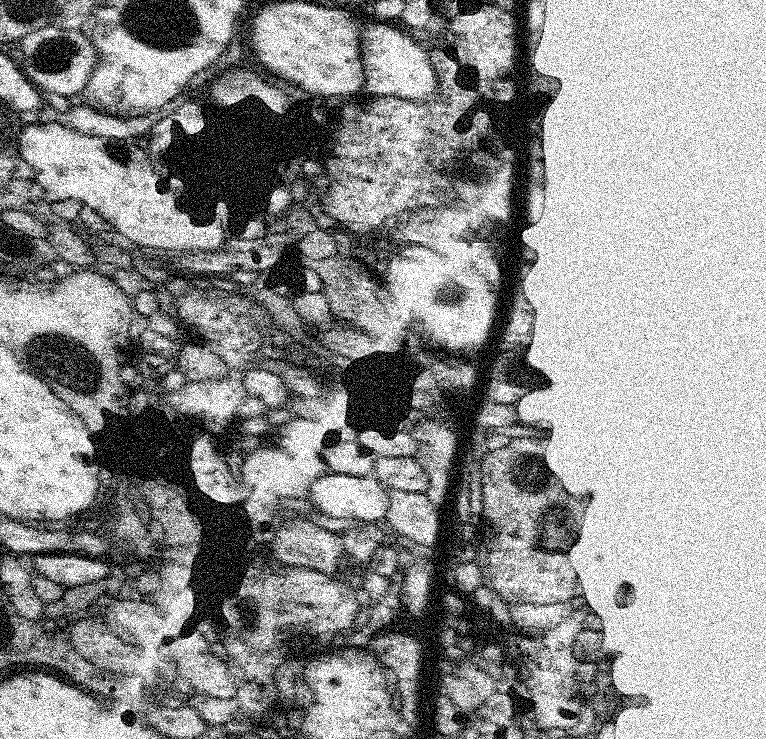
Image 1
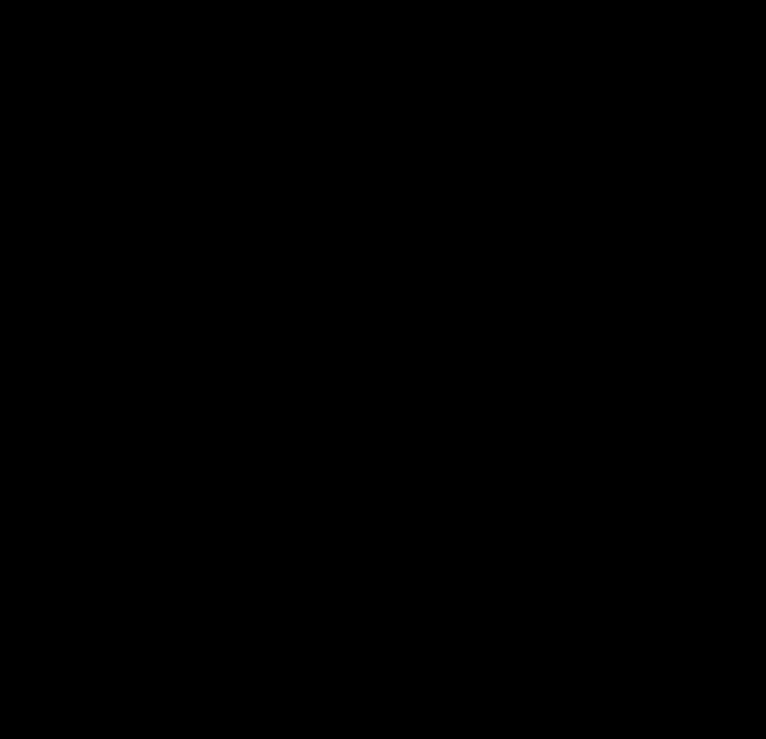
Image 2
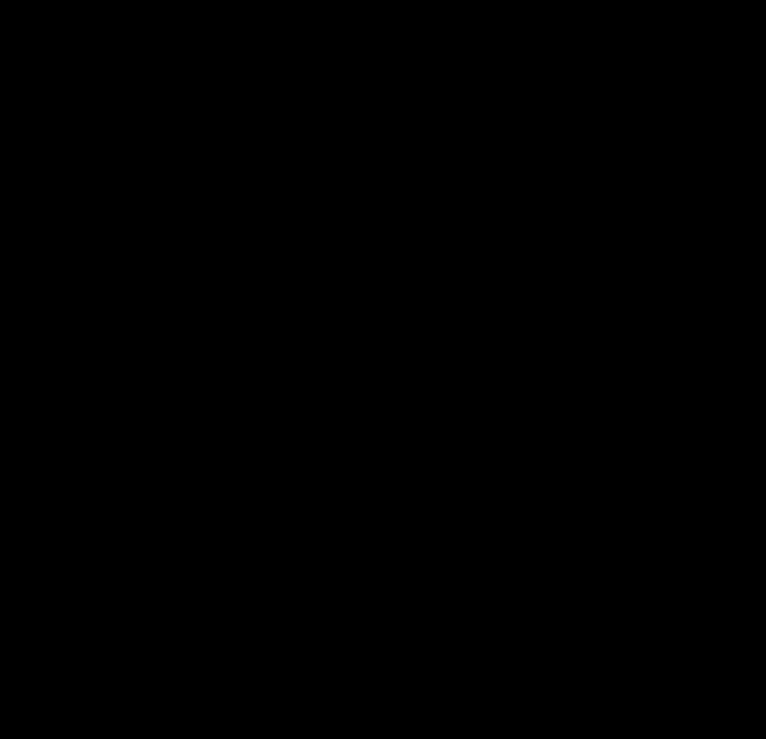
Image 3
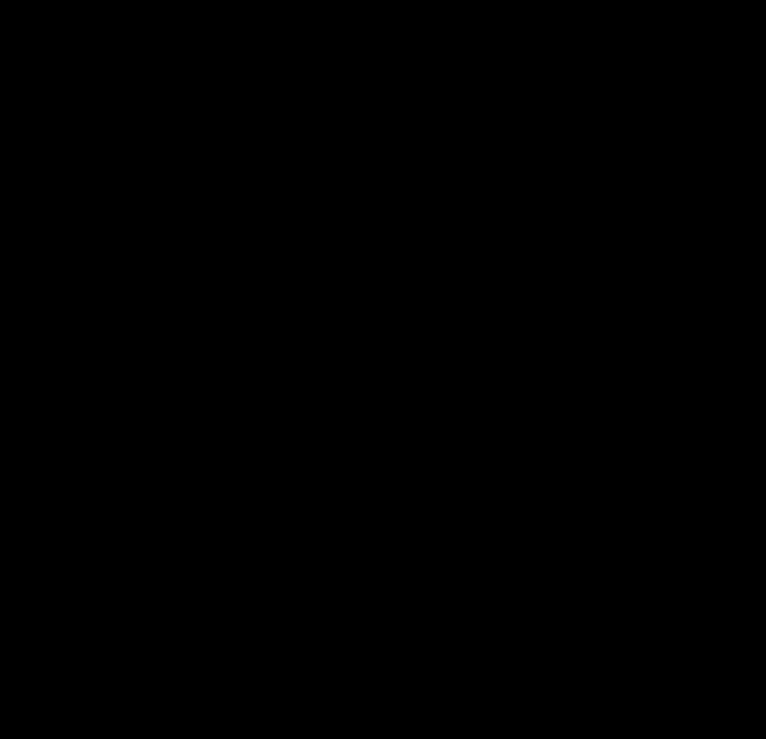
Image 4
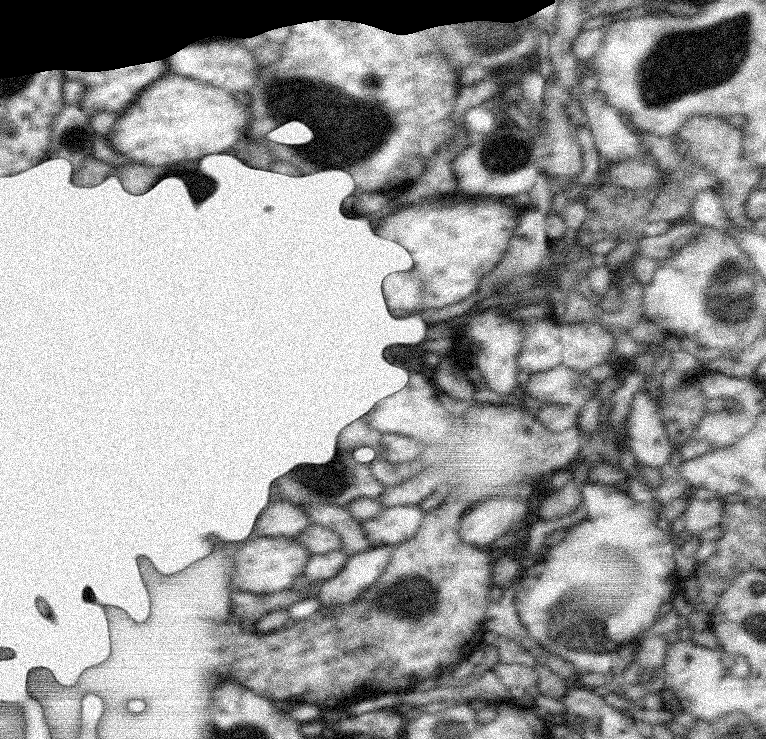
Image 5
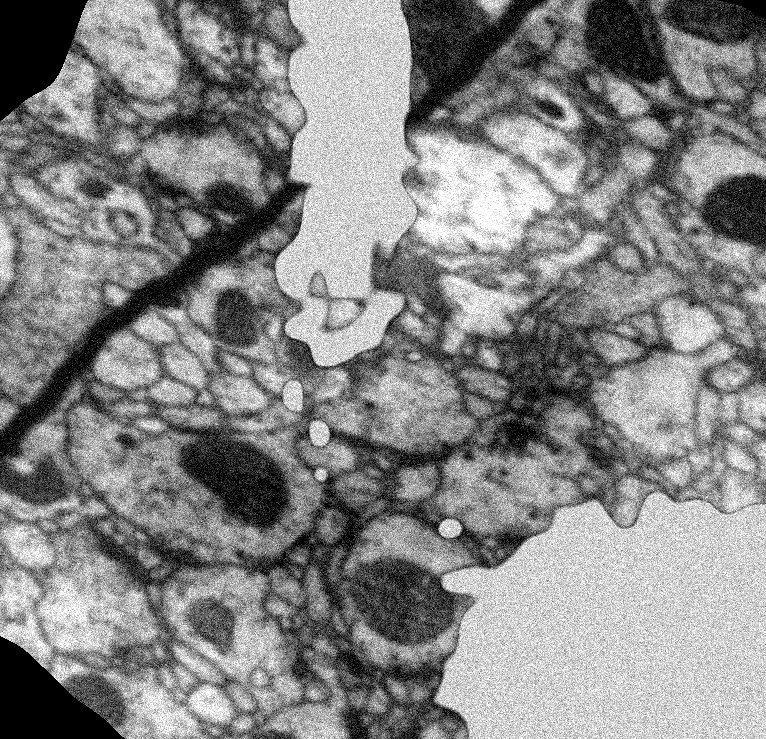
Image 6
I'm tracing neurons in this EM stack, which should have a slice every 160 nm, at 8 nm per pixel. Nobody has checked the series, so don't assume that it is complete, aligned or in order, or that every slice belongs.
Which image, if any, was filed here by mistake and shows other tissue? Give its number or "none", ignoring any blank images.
none

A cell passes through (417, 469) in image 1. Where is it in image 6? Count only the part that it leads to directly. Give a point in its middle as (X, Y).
(234, 395)

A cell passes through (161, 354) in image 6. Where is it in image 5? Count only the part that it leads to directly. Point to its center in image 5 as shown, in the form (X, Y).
(319, 541)

